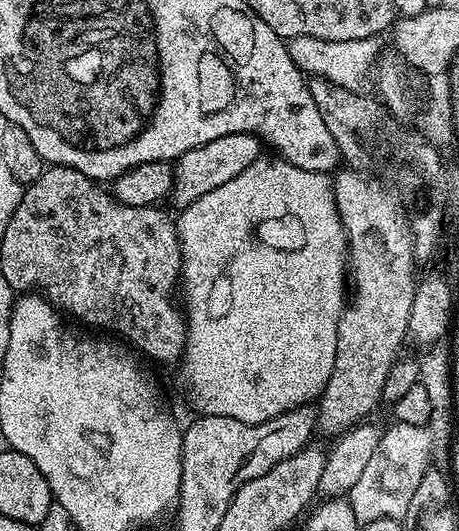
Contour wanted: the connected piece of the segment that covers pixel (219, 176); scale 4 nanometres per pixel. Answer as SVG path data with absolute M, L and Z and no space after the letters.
M253 132L240 134L224 134L224 138L216 138L212 142L204 142L204 146L196 146L179 156L174 164L174 190L170 193L169 203L174 203L178 210L192 206L196 198L204 198L216 186L224 186L224 182L232 182L236 174L242 174L263 155L264 144Z

